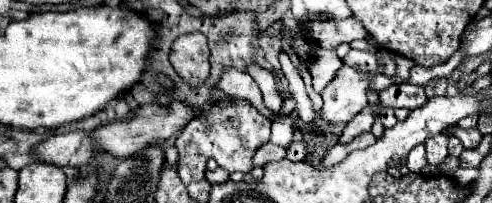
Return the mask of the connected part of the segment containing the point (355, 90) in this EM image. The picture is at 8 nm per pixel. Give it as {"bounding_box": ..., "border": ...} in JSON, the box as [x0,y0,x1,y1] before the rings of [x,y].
{"bounding_box":[321,65,397,123],"border":[[[343,65],[337,71],[337,77],[321,91],[323,97],[321,117],[329,123],[347,123],[365,105],[369,105],[369,91],[381,93],[391,85],[397,85],[395,77],[369,75]]]}

